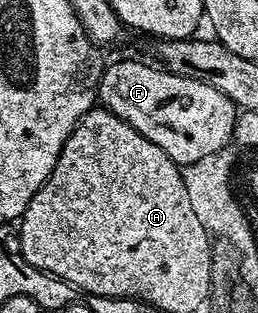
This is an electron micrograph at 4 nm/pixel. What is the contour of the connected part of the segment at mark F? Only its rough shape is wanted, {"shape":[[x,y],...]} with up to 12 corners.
{"shape":[[108,63],[98,103],[180,166],[230,145],[239,110],[208,82]]}

